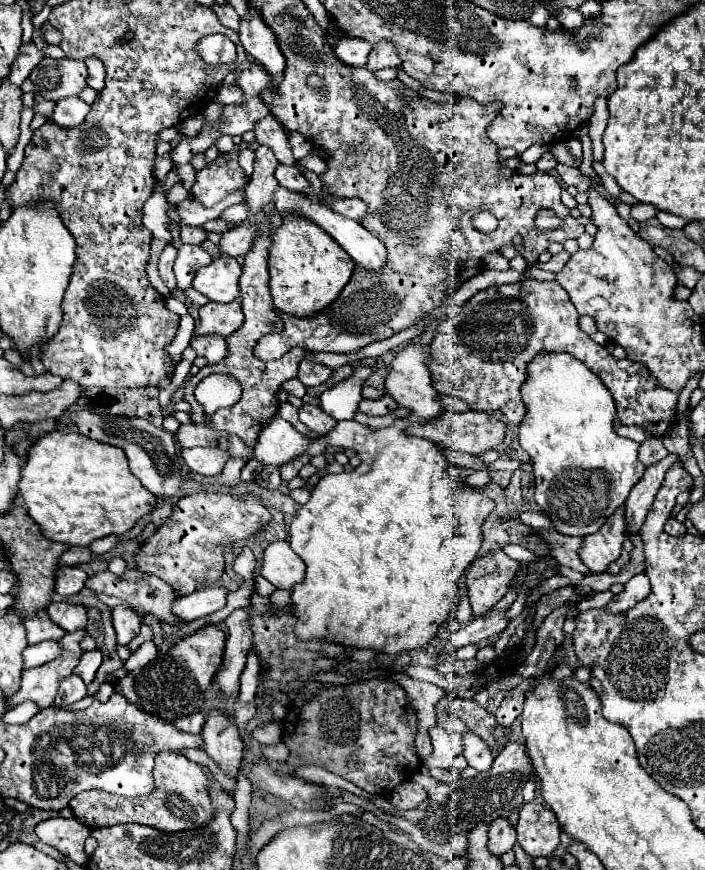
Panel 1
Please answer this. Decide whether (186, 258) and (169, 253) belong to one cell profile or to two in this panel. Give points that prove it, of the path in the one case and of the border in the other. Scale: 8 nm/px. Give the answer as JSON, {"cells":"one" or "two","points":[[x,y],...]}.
{"cells":"two","points":[[177,292],[176,278],[174,275],[174,263],[176,260],[178,249]]}

